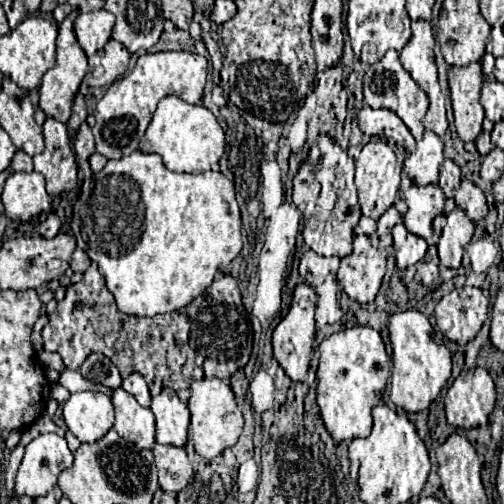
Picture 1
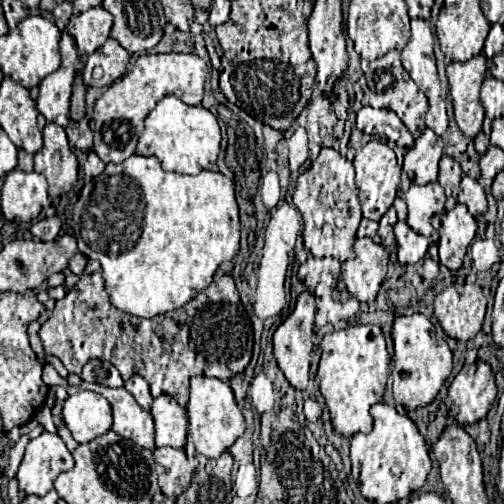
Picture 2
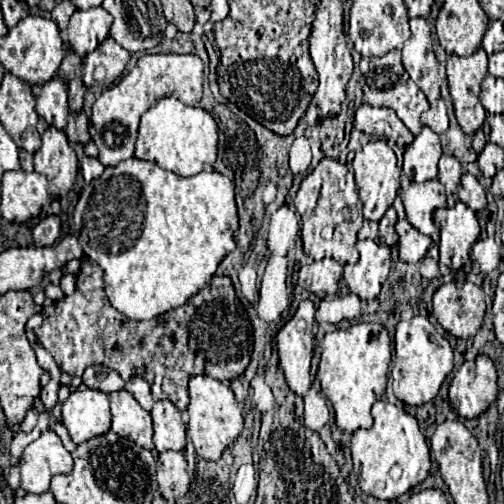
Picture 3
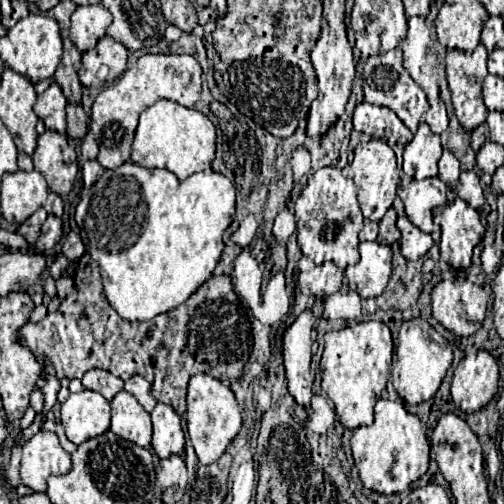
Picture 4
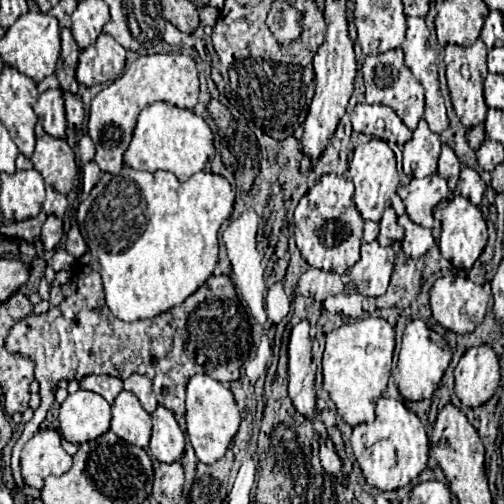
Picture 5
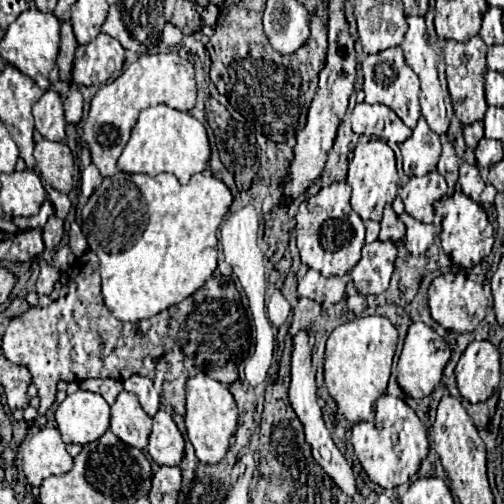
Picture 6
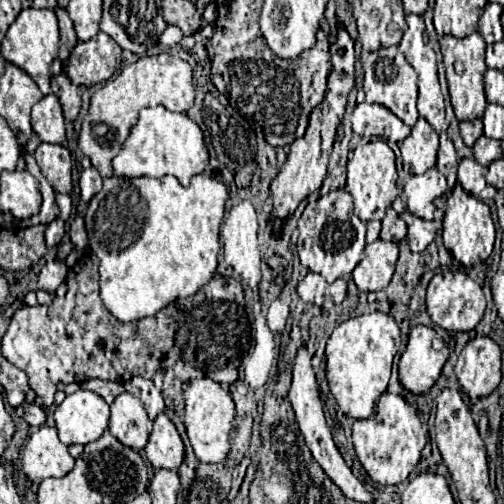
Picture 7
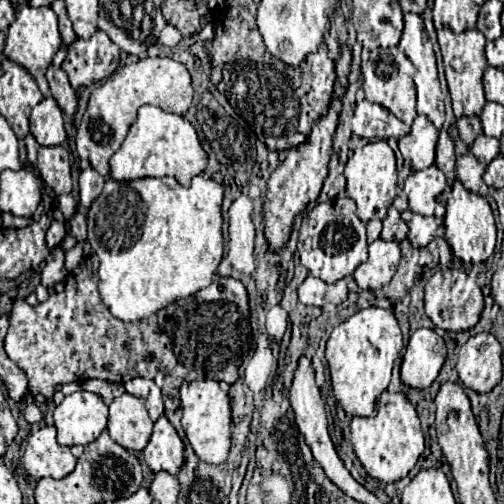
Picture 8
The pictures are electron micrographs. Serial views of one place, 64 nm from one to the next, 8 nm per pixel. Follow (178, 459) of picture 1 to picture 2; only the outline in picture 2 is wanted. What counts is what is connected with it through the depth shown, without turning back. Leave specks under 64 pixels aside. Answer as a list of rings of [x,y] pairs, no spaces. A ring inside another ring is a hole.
[[[170,446],[156,448],[154,460],[156,460],[158,482],[160,482],[162,494],[176,500],[180,494],[188,490],[188,484],[192,478],[192,470],[188,466],[184,450],[176,450]]]

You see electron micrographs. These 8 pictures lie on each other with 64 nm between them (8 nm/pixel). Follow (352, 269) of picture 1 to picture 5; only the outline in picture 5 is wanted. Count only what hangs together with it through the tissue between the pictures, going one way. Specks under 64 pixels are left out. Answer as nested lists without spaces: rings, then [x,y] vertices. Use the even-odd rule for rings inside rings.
[[[376,240],[362,244],[362,258],[350,268],[354,288],[362,296],[380,296],[386,292],[394,268],[392,246],[380,246]]]

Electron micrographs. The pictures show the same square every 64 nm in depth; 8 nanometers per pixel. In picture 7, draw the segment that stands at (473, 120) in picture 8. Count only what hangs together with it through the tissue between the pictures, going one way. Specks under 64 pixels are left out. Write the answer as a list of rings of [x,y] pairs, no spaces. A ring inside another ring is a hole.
[[[462,120],[460,122],[460,136],[466,146],[474,146],[474,142],[482,136],[482,120]]]

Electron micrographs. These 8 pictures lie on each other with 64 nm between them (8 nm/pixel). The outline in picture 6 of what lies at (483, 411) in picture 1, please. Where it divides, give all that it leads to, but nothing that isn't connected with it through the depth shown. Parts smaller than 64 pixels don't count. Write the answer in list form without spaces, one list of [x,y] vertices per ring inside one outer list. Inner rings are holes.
[[[474,340],[462,352],[456,366],[460,394],[468,402],[482,402],[500,384],[500,352],[488,340]]]

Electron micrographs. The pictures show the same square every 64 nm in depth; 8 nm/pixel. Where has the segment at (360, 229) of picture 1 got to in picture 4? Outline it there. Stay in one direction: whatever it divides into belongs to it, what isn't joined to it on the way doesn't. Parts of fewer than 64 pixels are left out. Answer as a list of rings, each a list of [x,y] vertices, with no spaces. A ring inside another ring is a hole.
[[[364,220],[364,228],[360,232],[360,240],[376,240],[378,238],[378,222]]]

